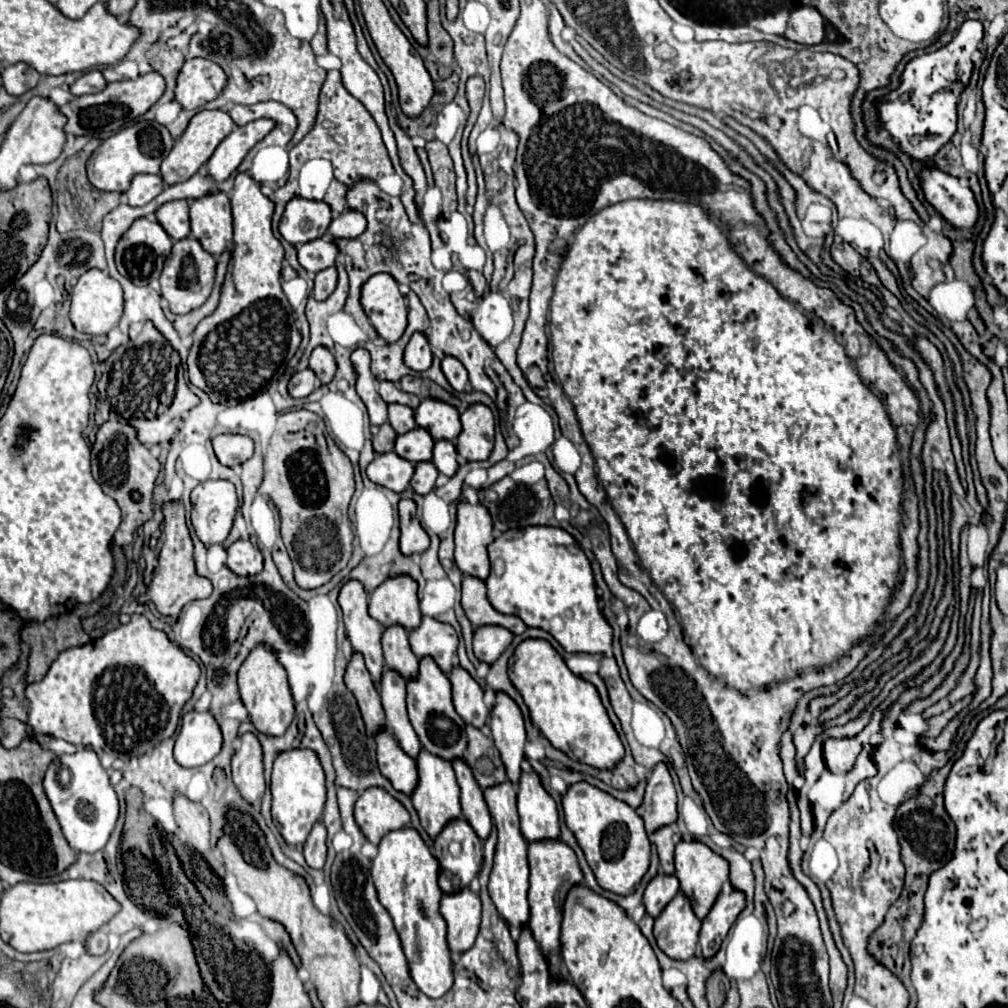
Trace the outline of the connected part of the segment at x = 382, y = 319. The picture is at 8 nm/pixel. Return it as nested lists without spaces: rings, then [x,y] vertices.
[[[389,274],[371,276],[361,288],[361,306],[385,342],[397,342],[407,328],[407,304]]]

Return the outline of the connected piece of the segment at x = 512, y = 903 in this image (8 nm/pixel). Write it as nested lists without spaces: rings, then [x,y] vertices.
[[[511,782],[493,786],[485,790],[485,800],[489,806],[489,812],[495,820],[499,842],[495,850],[495,866],[489,880],[489,896],[493,904],[497,906],[497,912],[505,920],[507,926],[513,926],[517,930],[525,928],[529,924],[529,864],[527,864],[527,844],[521,840],[519,832],[519,820],[517,820],[517,792]]]

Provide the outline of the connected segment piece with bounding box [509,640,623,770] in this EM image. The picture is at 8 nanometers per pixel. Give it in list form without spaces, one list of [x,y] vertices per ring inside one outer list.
[[[523,640],[511,656],[509,678],[523,696],[523,702],[531,714],[531,722],[553,748],[597,770],[611,770],[621,762],[623,744],[605,712],[605,706],[601,704],[595,686],[579,676],[573,676],[549,642]]]

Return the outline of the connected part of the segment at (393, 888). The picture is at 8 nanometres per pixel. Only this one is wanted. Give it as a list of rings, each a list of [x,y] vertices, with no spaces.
[[[407,826],[389,832],[379,842],[371,876],[377,898],[393,918],[395,930],[401,938],[413,982],[429,998],[441,998],[453,986],[453,968],[449,948],[445,948],[445,920],[441,920],[439,912],[441,892],[437,892],[437,860],[433,860],[433,854],[421,836]]]

